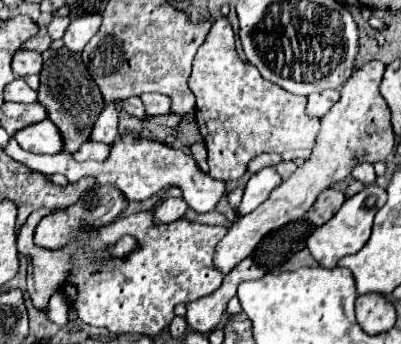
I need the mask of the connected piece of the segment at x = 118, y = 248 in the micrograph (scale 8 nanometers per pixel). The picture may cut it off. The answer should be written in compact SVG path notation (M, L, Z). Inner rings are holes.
M123 236L115 246L109 248L109 254L119 254L123 256L125 252L131 252L131 246L135 246L135 240L131 236Z

